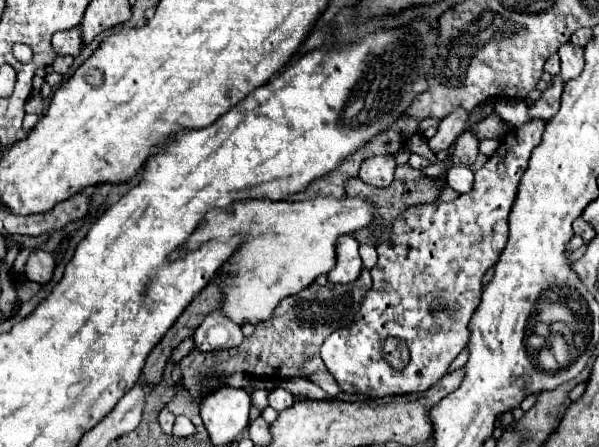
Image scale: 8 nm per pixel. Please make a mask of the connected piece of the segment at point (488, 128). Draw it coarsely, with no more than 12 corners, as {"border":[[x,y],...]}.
{"border":[[496,114],[474,124],[478,140],[502,138],[502,120]]}

